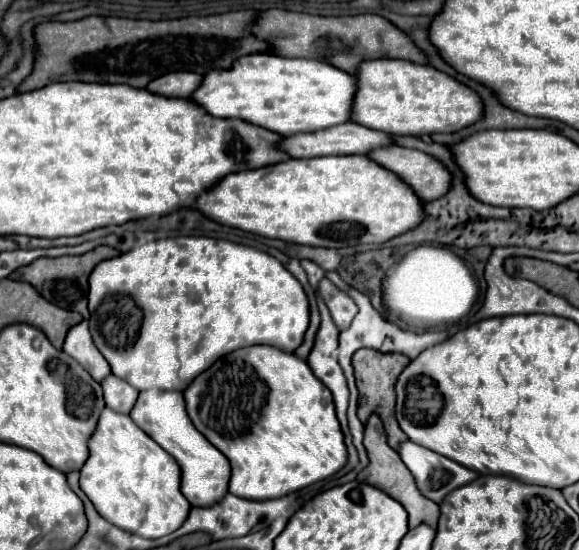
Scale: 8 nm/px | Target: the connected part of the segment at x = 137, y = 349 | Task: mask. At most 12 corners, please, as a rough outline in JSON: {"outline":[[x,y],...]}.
{"outline":[[225,239],[101,261],[93,341],[139,391],[293,353],[301,283]]}

